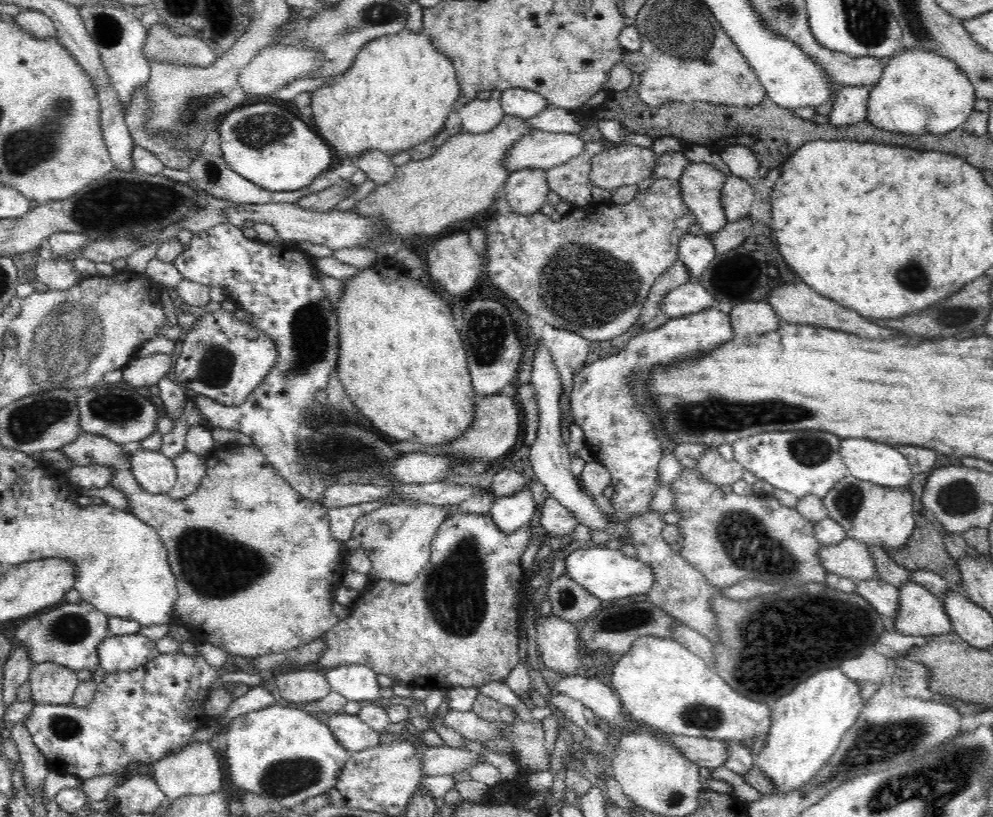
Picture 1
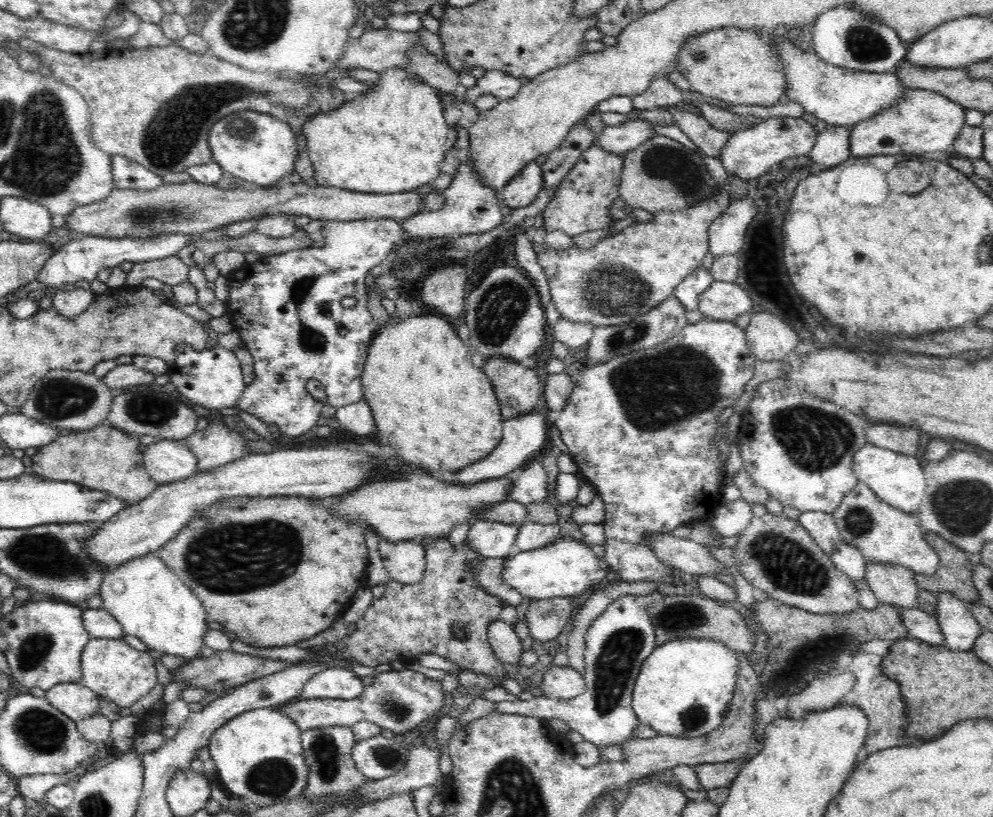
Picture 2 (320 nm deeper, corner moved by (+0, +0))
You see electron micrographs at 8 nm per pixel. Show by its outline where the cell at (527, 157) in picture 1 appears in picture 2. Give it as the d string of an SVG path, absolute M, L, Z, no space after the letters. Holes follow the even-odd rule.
M627 119L619 125L607 126L602 130L602 134L593 140L593 144L605 151L624 155L654 137L654 125L655 123L647 119Z

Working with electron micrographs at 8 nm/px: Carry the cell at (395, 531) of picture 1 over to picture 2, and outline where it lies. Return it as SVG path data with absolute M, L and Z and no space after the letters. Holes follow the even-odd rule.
M380 539L379 551L389 578L402 584L420 582L426 568L426 549L413 540L390 542Z

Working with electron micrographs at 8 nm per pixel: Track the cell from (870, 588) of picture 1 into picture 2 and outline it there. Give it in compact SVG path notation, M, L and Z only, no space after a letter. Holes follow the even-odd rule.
M902 608L902 621L904 621L904 627L908 629L906 637L918 638L932 647L945 647L944 633L942 633L936 617L919 608Z

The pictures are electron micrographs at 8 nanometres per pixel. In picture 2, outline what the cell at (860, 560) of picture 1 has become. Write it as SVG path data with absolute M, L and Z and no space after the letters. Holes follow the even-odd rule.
M866 562L864 581L870 585L880 604L899 609L918 608L919 586L914 574L907 566Z

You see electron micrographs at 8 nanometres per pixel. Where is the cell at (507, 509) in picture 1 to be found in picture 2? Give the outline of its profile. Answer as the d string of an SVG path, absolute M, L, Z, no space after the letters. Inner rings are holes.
M474 520L466 541L468 546L485 558L505 558L510 555L519 528L515 524Z

